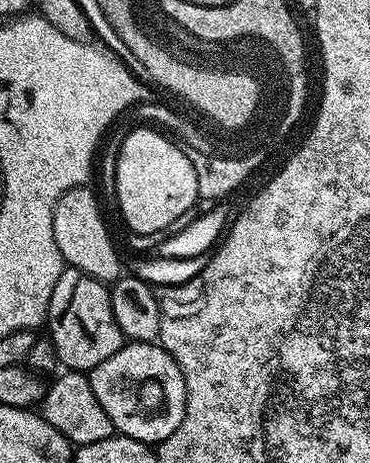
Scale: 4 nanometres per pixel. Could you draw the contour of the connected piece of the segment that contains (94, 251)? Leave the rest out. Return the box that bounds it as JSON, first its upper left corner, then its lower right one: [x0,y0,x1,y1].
[53,186,121,284]

